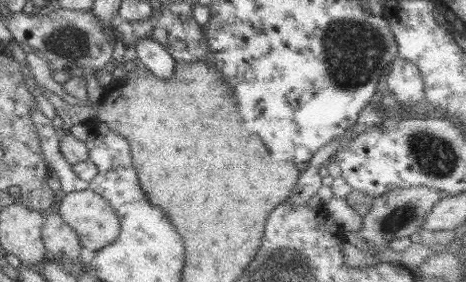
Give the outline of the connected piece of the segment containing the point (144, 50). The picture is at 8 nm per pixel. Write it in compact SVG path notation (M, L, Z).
M149 37L141 38L134 47L138 60L146 66L155 76L169 78L175 70L176 61L171 54Z

